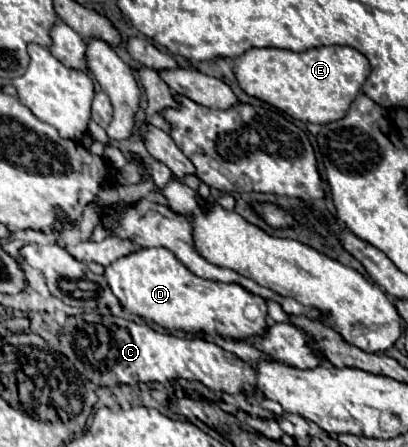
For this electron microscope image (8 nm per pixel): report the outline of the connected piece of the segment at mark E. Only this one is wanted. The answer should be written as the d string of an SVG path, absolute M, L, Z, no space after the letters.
M342 45L314 47L302 53L268 49L268 53L244 53L234 59L234 75L246 95L266 101L304 123L330 123L342 119L352 99L360 93L368 73L368 59L360 51Z

